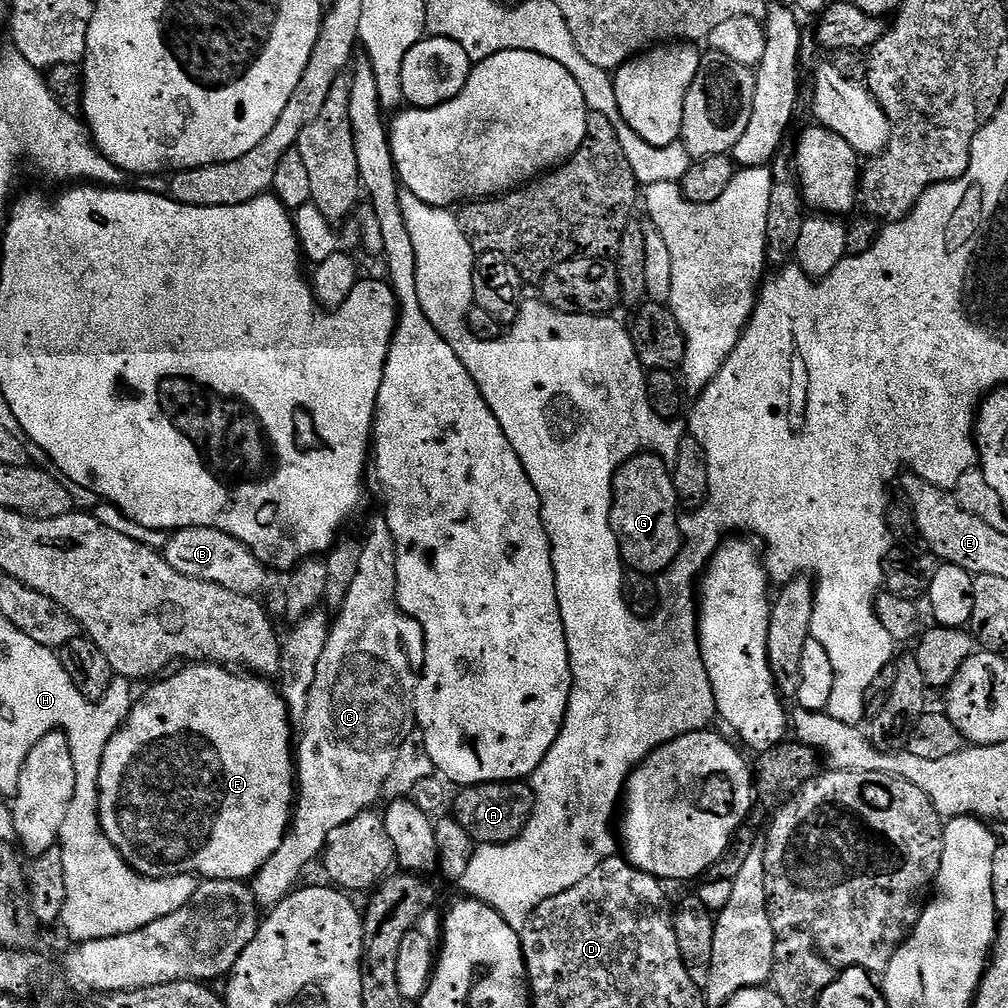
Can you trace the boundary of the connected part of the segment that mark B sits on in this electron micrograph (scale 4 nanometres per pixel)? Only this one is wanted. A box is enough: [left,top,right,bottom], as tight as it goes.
[162,528,269,596]

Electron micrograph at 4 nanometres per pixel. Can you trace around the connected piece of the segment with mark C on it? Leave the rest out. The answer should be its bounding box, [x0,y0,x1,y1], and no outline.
[250,514,418,910]

